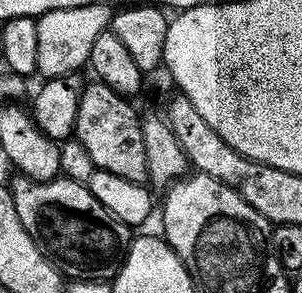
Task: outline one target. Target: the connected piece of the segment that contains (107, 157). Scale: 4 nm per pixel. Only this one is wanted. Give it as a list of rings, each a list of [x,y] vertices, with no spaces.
[[[96,79],[90,80],[81,90],[75,139],[87,147],[96,168],[111,171],[111,175],[123,175],[123,179],[145,183],[149,181],[149,168],[141,130],[143,121],[129,105],[132,104],[111,87]]]

